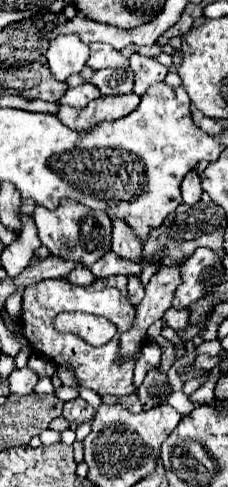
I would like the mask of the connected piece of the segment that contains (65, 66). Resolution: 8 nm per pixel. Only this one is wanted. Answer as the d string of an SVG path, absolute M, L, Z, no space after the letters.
M75 34L57 36L47 48L45 56L51 76L59 82L65 82L69 76L79 74L79 70L85 66L89 56L89 46L77 40Z

